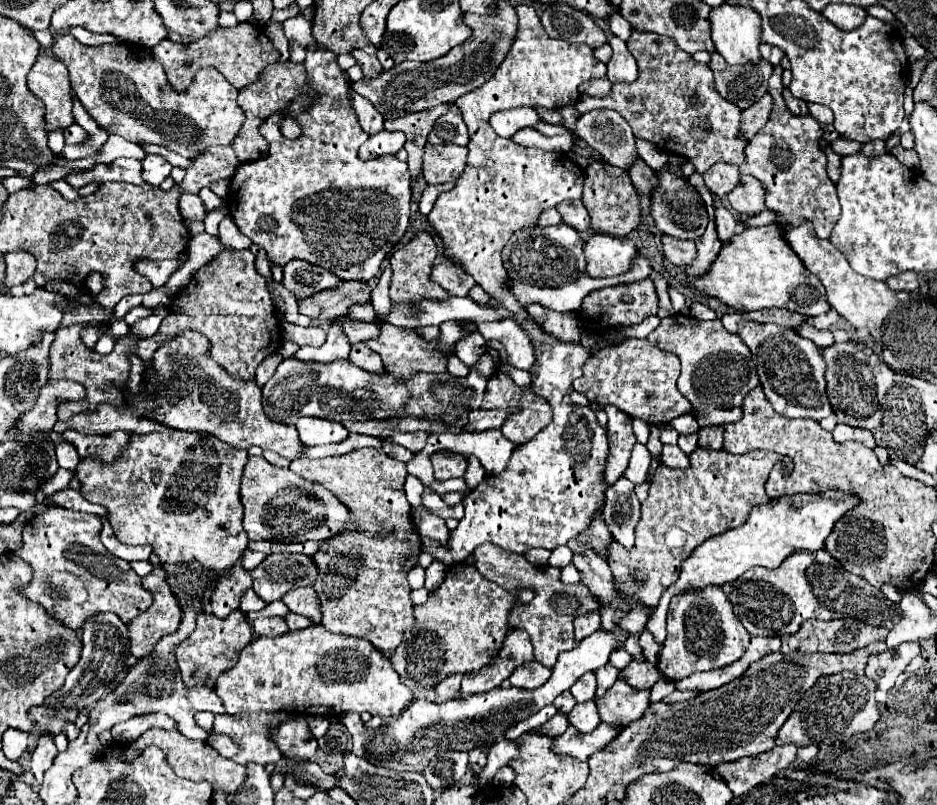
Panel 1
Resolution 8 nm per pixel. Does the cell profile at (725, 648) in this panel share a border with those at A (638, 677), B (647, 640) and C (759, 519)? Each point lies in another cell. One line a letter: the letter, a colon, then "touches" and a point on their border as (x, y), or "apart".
A: touches (659, 670)
B: touches (660, 653)
C: touches (679, 595)

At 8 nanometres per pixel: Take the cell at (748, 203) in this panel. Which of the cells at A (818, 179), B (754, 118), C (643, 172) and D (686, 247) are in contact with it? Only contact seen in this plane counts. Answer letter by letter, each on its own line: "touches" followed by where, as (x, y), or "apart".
A: touches (760, 183)
B: apart
C: apart
D: apart

